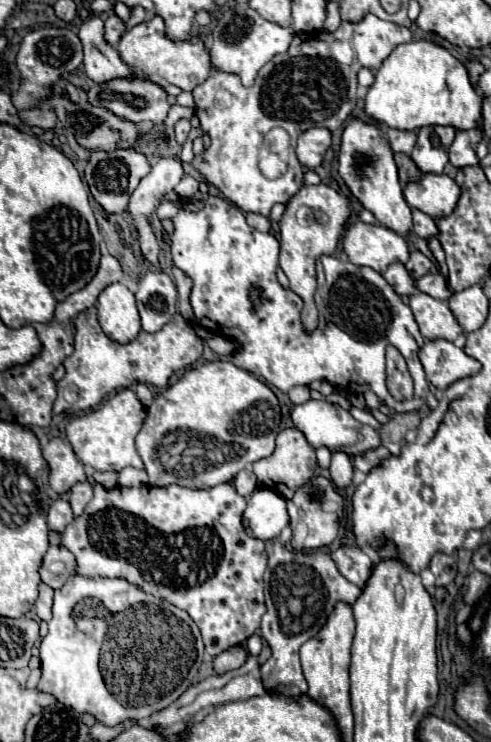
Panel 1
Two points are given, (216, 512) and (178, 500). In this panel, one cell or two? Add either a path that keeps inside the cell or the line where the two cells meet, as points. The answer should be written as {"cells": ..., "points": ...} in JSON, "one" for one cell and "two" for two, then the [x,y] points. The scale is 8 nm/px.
{"cells":"one","points":[[196,504]]}

